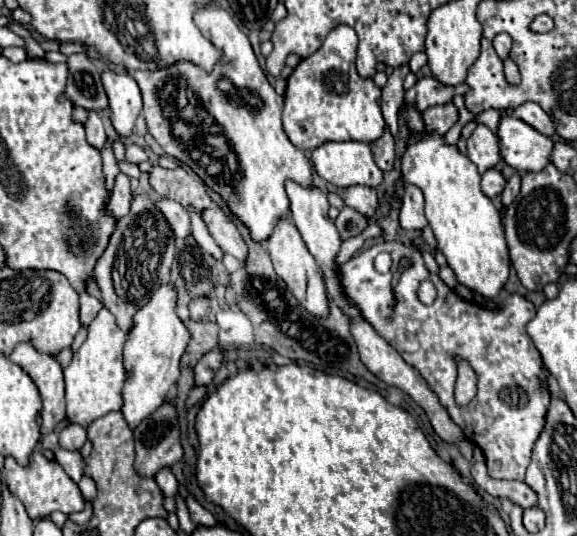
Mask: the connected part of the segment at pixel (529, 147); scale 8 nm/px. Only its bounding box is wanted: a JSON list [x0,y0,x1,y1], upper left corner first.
[499,118,553,172]

